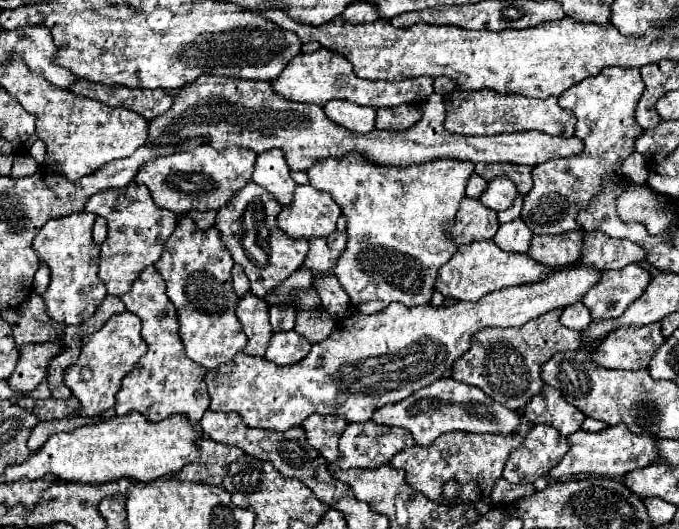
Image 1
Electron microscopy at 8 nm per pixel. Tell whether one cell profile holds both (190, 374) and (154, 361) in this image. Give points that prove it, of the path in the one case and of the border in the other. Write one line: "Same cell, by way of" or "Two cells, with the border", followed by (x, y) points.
Same cell, by way of (166, 349)

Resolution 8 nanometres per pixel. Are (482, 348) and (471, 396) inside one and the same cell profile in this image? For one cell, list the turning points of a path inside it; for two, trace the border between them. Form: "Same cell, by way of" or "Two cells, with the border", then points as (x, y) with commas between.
Two cells, with the border (449, 375), (457, 381), (479, 387), (493, 401), (505, 405), (510, 410), (520, 412)

